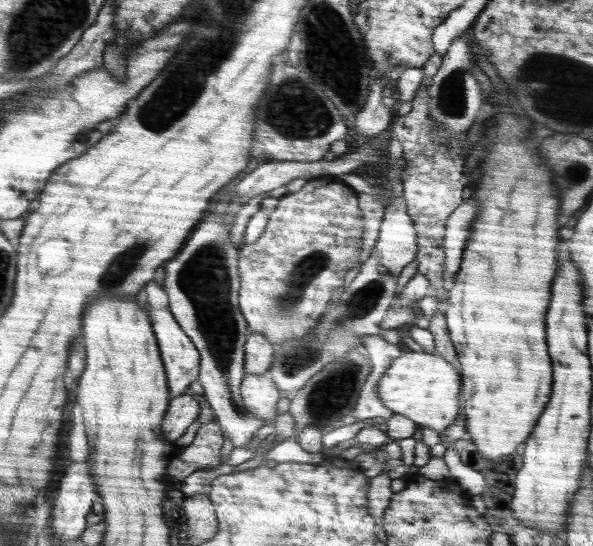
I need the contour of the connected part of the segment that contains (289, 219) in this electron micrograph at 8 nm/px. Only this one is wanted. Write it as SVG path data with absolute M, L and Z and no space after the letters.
M335 178L308 179L296 193L287 193L269 215L265 233L253 245L239 249L237 260L239 277L238 304L250 331L264 334L273 345L308 335L327 307L334 290L341 287L349 269L359 263L362 255L364 220L358 206L359 193Z

